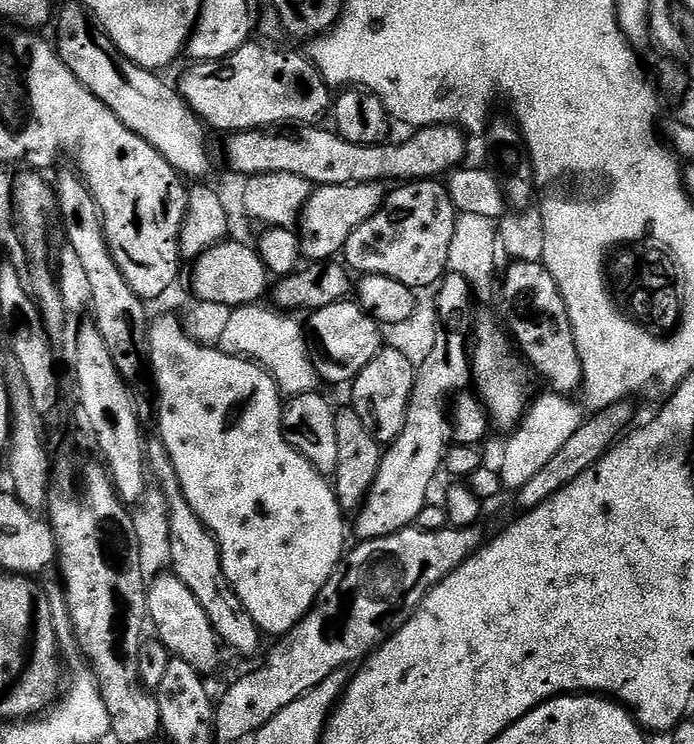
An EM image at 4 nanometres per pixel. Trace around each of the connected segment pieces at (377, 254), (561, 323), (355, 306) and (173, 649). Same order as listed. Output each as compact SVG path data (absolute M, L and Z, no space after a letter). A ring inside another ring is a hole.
M439 179L401 183L387 193L384 204L344 244L342 260L353 273L385 276L421 290L439 285L448 269L450 242L457 210L447 187Z
M517 260L509 263L503 276L502 284L508 288L508 296L514 300L515 319L511 321L510 327L515 347L516 344L520 347L519 355L528 359L527 367L532 367L552 387L550 389L553 393L567 397L579 393L585 368L578 354L578 342L574 342L570 310L566 310L566 298L562 298L558 282L554 282L543 262L534 261Z
M351 299L340 300L337 304L322 306L311 313L310 347L312 361L321 381L326 384L351 385L359 372L380 353L382 328L370 312L365 312L359 303Z
M166 572L151 581L148 590L149 621L156 628L155 635L171 655L185 660L203 676L217 670L222 645L205 610L198 600L173 573Z

